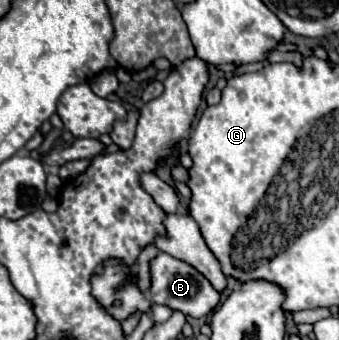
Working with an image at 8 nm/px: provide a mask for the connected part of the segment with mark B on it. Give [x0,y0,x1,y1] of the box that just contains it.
[150,252,220,318]

